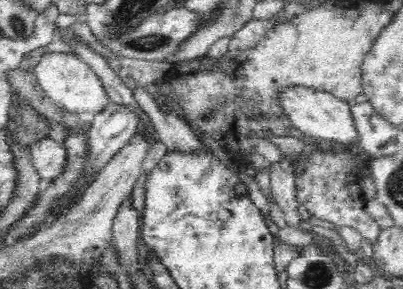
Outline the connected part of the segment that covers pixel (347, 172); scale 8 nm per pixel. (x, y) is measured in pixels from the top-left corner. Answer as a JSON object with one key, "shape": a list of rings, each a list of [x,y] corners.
{"shape":[[[308,148],[296,161],[296,194],[303,207],[315,218],[330,221],[341,227],[353,227],[373,244],[377,241],[382,228],[365,210],[362,179],[348,165],[353,161],[356,161],[355,157],[349,150],[329,153]]]}

